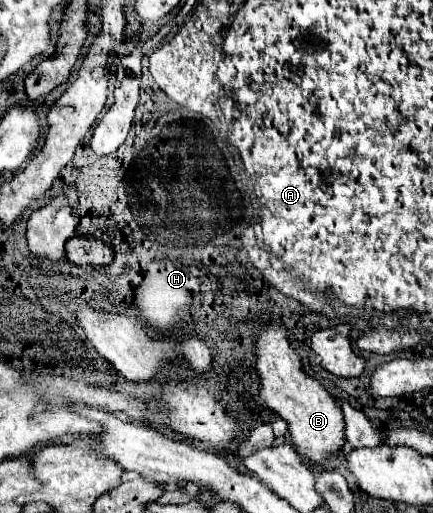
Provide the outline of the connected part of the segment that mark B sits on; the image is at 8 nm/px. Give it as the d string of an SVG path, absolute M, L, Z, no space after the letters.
M268 322L256 332L254 370L258 376L260 398L270 410L274 410L280 418L288 422L288 430L298 452L302 452L314 462L320 462L328 454L338 452L342 448L344 444L342 410L338 408L334 398L326 392L326 388L302 370L300 356L290 346L286 330L280 324Z

